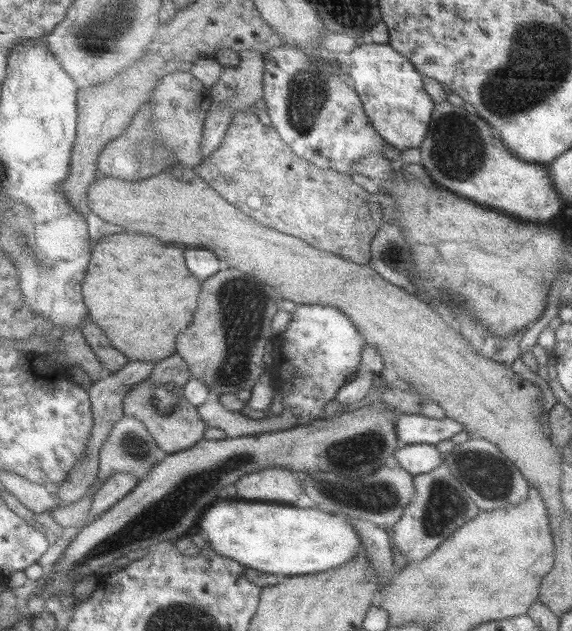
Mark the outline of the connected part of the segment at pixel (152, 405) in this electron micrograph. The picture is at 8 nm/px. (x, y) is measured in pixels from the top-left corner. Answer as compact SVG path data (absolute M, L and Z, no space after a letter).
M149 378L125 394L124 416L145 423L159 447L169 454L193 447L203 440L205 429L209 428L207 423L203 422L198 407L186 399L184 387L171 383L153 385Z

